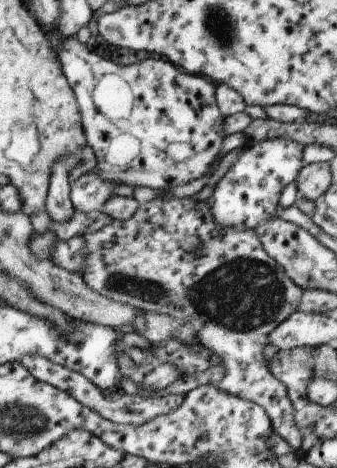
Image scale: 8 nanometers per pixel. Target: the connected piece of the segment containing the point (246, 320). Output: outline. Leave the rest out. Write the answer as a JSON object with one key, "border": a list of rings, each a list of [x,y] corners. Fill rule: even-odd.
{"border":[[[194,196],[138,203],[129,219],[112,220],[101,229],[81,236],[84,262],[79,274],[90,289],[111,301],[130,305],[139,313],[165,313],[187,325],[194,331],[194,337],[216,355],[217,363],[223,363],[225,371],[215,387],[261,406],[270,419],[271,433],[297,451],[302,435],[292,418],[294,409],[287,399],[285,386],[269,373],[267,363],[262,362],[261,349],[267,345],[275,326],[297,311],[296,305],[303,290],[265,253],[252,229],[225,228],[219,231],[209,218],[209,207],[205,200],[197,201]]]}

